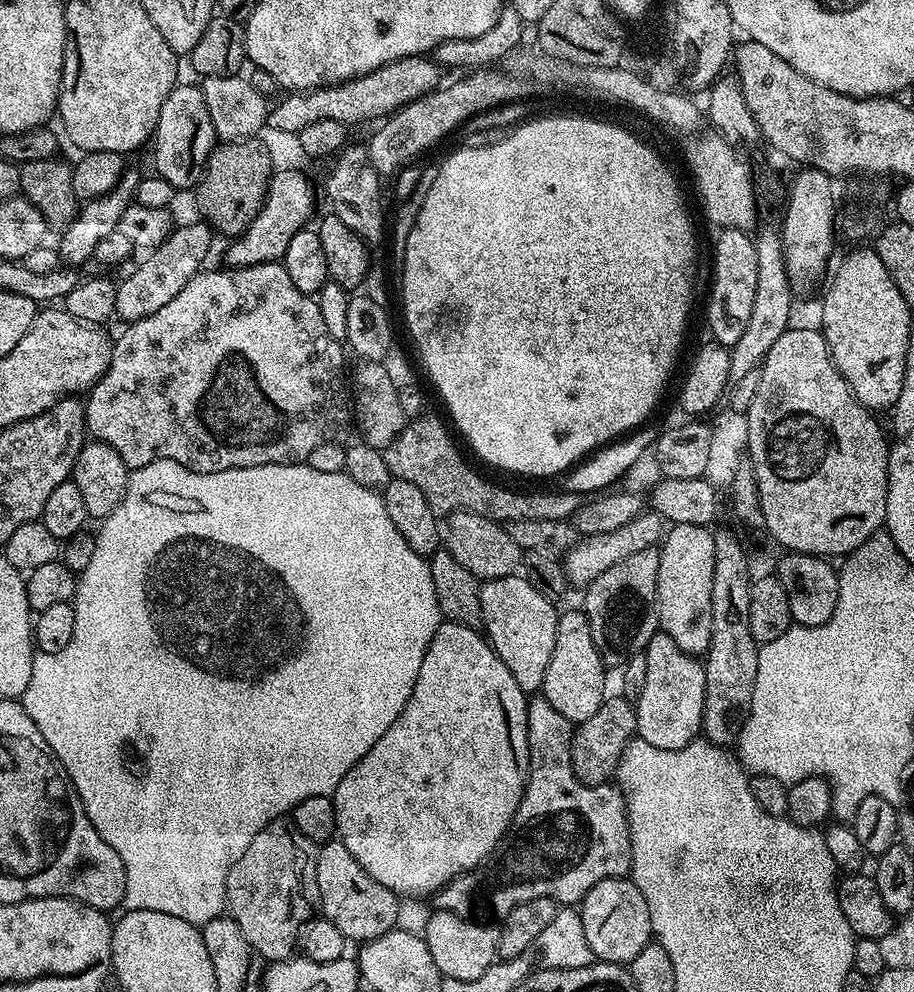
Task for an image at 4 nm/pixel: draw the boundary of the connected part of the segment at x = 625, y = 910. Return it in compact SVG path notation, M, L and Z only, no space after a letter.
M630 878L598 882L585 894L578 911L593 957L605 964L631 965L632 960L638 958L638 954L642 954L642 950L653 939L646 898L642 898L642 890L638 890Z

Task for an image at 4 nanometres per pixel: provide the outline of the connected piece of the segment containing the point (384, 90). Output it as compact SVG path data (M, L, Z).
M427 55L403 56L401 60L383 64L373 72L355 76L352 80L343 80L341 84L308 88L305 92L289 91L275 101L276 105L271 105L266 124L276 132L298 134L306 130L306 126L323 122L325 118L349 126L360 124L363 120L379 121L391 116L405 104L414 102L419 96L426 96L441 87L440 72L441 65L433 62Z

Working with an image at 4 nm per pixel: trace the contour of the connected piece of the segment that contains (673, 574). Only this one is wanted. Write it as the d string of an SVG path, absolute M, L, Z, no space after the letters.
M673 524L667 529L659 545L660 565L656 583L656 614L659 631L664 632L686 654L703 657L712 637L712 611L710 610L710 586L714 586L714 535L702 524Z

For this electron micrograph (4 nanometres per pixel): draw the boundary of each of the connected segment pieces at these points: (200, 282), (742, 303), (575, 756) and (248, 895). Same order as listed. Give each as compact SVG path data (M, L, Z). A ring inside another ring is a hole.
M280 262L274 264L255 264L254 266L246 266L245 268L229 268L224 266L221 269L221 272L208 272L209 270L197 272L194 278L190 278L190 282L186 282L186 286L182 286L182 290L178 290L178 294L174 294L174 298L170 298L170 302L166 302L166 306L162 306L162 310L157 310L155 314L150 314L150 318L131 321L125 327L128 329L120 337L115 337L112 345L112 357L108 363L108 369L104 371L104 377L87 393L84 418L91 439L101 444L109 444L114 450L118 450L122 462L126 462L129 469L135 470L141 468L155 460L173 460L195 472L221 472L222 470L230 470L231 468L249 468L250 466L262 466L263 464L299 464L307 461L310 450L322 446L322 442L330 442L337 439L341 435L339 432L347 424L350 424L350 392L347 387L344 389L345 349L342 347L341 341L335 340L330 334L330 330L326 330L326 322L322 322L322 310L318 310L315 299L302 294L302 290L298 290L298 286L294 286L294 282L290 282L290 274L286 274L284 265Z
M725 228L716 240L716 265L712 268L712 297L708 300L708 328L717 344L731 346L742 338L746 322L754 310L754 290L758 290L758 254L753 237L742 228Z
M609 695L573 731L570 758L574 766L574 774L584 784L602 784L613 779L618 762L626 750L626 746L636 736L636 709L631 699L623 695Z
M283 819L272 821L246 846L246 854L228 871L226 908L238 922L252 951L265 961L287 960L297 951L302 929L314 916L317 845Z

